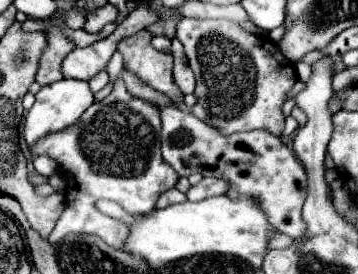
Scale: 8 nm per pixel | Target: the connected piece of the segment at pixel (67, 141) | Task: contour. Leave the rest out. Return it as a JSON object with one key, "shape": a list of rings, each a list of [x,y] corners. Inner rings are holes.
{"shape":[[[117,80],[111,94],[101,100],[101,102],[93,102],[85,114],[77,120],[77,124],[73,124],[71,128],[63,130],[63,132],[55,132],[45,136],[35,148],[33,154],[47,154],[51,156],[63,170],[63,176],[67,180],[67,208],[61,214],[59,222],[55,224],[53,232],[49,234],[49,242],[59,242],[63,236],[75,232],[83,232],[83,234],[95,234],[99,236],[105,244],[111,244],[115,248],[119,248],[127,236],[127,226],[123,222],[117,222],[113,218],[107,216],[99,216],[95,202],[99,198],[107,198],[107,200],[115,200],[119,202],[129,214],[145,214],[151,212],[155,208],[157,198],[165,192],[171,190],[175,186],[175,182],[179,180],[179,174],[163,162],[161,158],[161,116],[159,116],[159,108],[147,100],[135,98],[129,94],[129,90],[125,88],[123,80]]]}

